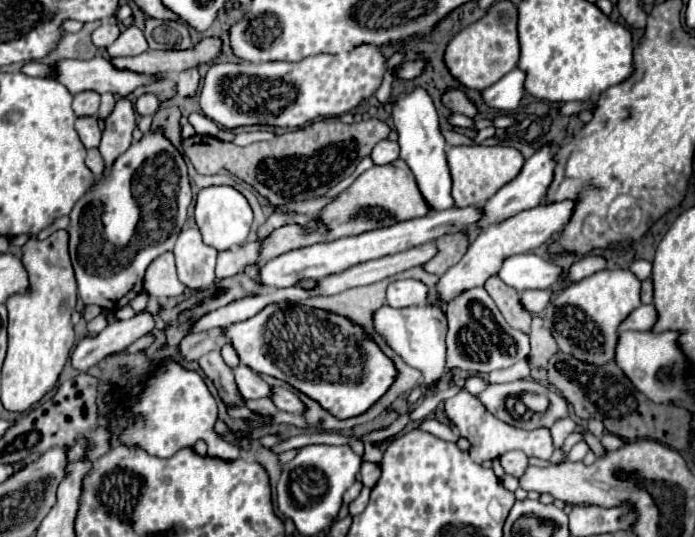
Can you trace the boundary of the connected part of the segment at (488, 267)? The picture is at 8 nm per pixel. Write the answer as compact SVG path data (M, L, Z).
M565 199L565 201L541 201L541 205L533 209L525 209L525 213L517 213L513 217L507 217L505 221L497 221L497 225L489 225L489 229L483 229L479 237L469 245L463 259L447 269L435 289L435 295L441 301L451 301L461 291L483 285L491 275L495 275L503 263L505 257L517 255L517 253L529 253L543 245L545 241L553 239L557 233L565 229L565 225L571 221L577 201Z

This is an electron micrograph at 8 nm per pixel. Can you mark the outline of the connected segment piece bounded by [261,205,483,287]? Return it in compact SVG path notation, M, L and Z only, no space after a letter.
M481 205L463 207L463 209L451 207L445 211L429 213L419 219L401 221L401 223L385 227L385 229L373 229L373 231L367 231L367 233L361 233L355 237L343 237L343 239L337 239L331 243L317 243L311 247L283 253L281 257L275 257L261 267L261 283L265 287L291 287L303 279L323 279L331 273L341 273L341 271L345 271L353 265L359 265L363 261L413 249L427 241L435 241L437 237L443 237L445 233L453 233L453 229L467 229L469 225L475 225L481 219L481 209L483 209Z

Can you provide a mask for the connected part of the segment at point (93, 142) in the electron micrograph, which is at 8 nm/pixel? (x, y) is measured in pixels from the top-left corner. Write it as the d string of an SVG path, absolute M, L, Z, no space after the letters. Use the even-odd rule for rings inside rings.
M95 117L77 119L75 121L75 129L77 129L79 139L85 145L85 149L95 149L101 143L101 129L99 129Z

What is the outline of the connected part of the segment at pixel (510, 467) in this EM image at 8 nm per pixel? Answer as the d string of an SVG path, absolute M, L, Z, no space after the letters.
M507 451L505 455L499 457L501 467L505 469L505 473L513 475L515 479L521 479L521 473L525 473L525 469L529 467L529 457L521 451Z

